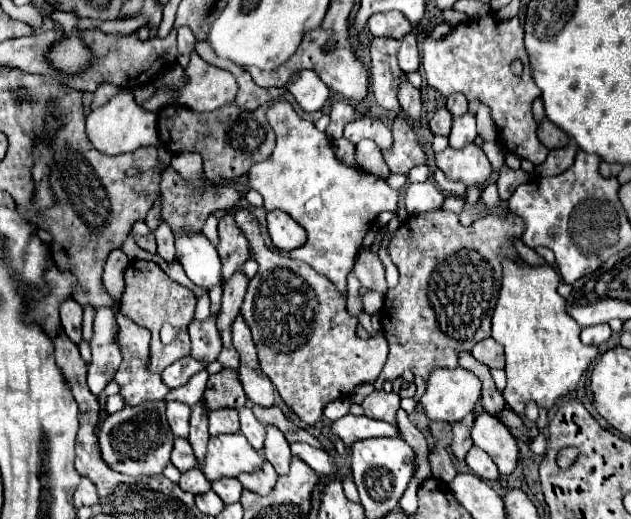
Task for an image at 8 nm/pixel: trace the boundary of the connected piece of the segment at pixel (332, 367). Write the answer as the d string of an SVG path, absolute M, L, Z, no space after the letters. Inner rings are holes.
M248 209L236 211L236 223L244 231L246 239L252 245L254 259L258 263L258 273L254 279L250 279L246 299L242 303L240 315L244 317L246 325L252 331L260 369L270 377L274 387L278 389L284 403L308 425L314 425L322 417L322 409L326 403L348 397L356 385L362 383L374 383L386 363L388 355L388 342L383 332L379 332L373 338L358 339L356 335L356 323L358 319L348 311L348 293L336 291L332 281L320 273L316 273L308 263L292 261L286 257L280 257L278 251L272 251L270 247L256 247L262 239L260 225L256 217Z

